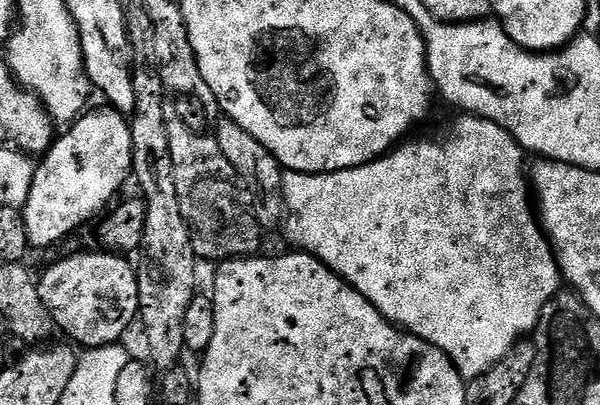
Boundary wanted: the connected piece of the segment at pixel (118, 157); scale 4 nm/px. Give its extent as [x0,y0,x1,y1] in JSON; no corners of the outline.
[22,108,133,248]

